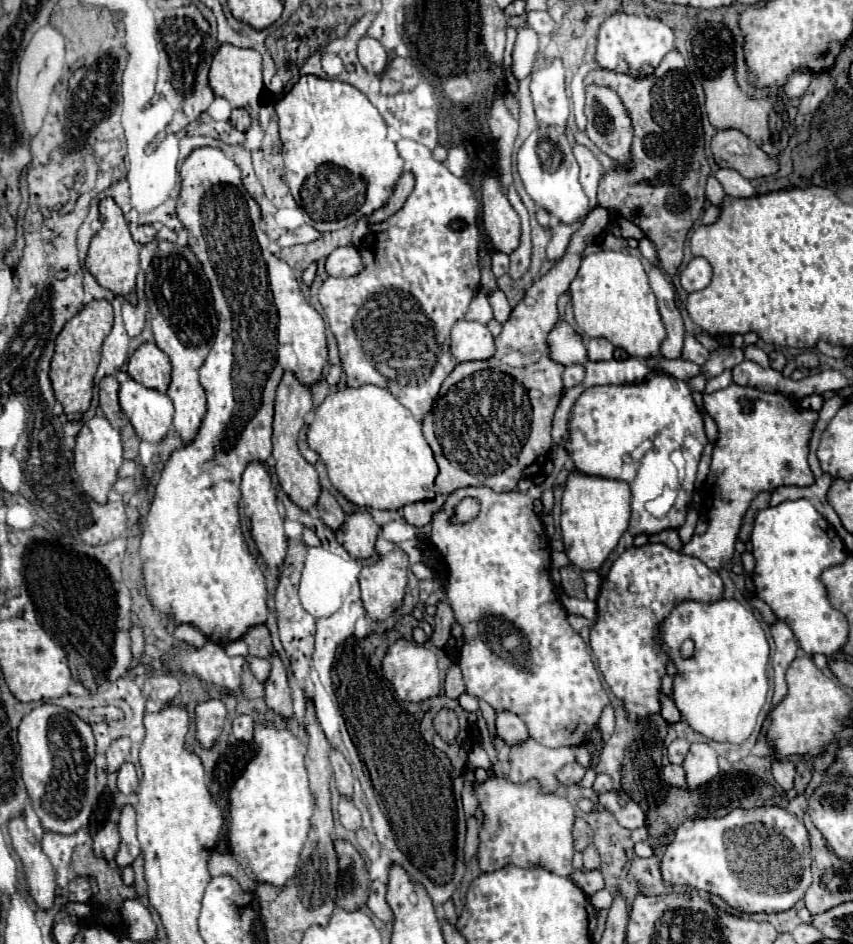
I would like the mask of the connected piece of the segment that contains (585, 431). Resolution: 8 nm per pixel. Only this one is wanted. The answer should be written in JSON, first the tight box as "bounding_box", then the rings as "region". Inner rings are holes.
{"bounding_box":[565,373,707,537],"region":[[[651,373],[639,385],[589,387],[573,403],[569,425],[569,439],[565,443],[565,449],[571,455],[577,473],[597,475],[605,479],[621,479],[629,483],[629,533],[633,537],[641,533],[655,535],[665,529],[679,529],[685,523],[685,513],[689,509],[695,489],[697,465],[707,443],[703,419],[685,381],[667,373]],[[647,439],[653,445],[651,451],[647,451],[639,461],[633,459],[633,451]],[[675,449],[679,449],[687,461],[685,485],[675,481],[677,471],[669,459]],[[665,485],[679,487],[679,499],[665,519],[655,519],[645,511],[645,501],[661,495],[661,489]]]}

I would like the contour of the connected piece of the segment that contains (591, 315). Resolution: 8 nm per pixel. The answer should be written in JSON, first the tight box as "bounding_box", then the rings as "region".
{"bounding_box":[569,251,665,359],"region":[[[599,251],[587,255],[581,261],[579,273],[569,291],[575,321],[583,335],[605,337],[615,347],[639,359],[659,355],[659,347],[665,339],[665,325],[639,257],[621,251]]]}

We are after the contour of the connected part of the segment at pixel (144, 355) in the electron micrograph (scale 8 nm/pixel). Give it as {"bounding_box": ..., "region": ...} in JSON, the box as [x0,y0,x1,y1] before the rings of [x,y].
{"bounding_box":[129,343,171,393],"region":[[[143,343],[131,357],[129,357],[129,377],[137,383],[165,393],[171,383],[171,363],[169,357],[155,345]]]}

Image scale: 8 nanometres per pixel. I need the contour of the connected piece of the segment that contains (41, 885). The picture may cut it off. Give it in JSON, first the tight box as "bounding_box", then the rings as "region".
{"bounding_box":[9,817,57,909],"region":[[[21,817],[11,819],[9,835],[15,853],[23,863],[29,895],[35,899],[39,909],[49,909],[55,899],[57,883],[55,883],[55,871],[47,855],[41,851],[41,845],[37,843],[35,835],[27,829]]]}

